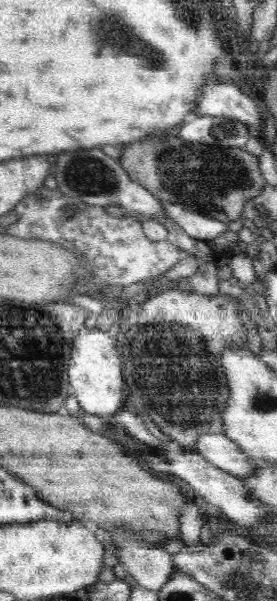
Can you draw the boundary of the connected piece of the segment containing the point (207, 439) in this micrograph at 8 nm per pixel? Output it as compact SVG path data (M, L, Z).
M224 433L203 435L198 438L198 447L195 453L238 478L249 478L257 473L256 462L244 455L235 442L231 441Z

